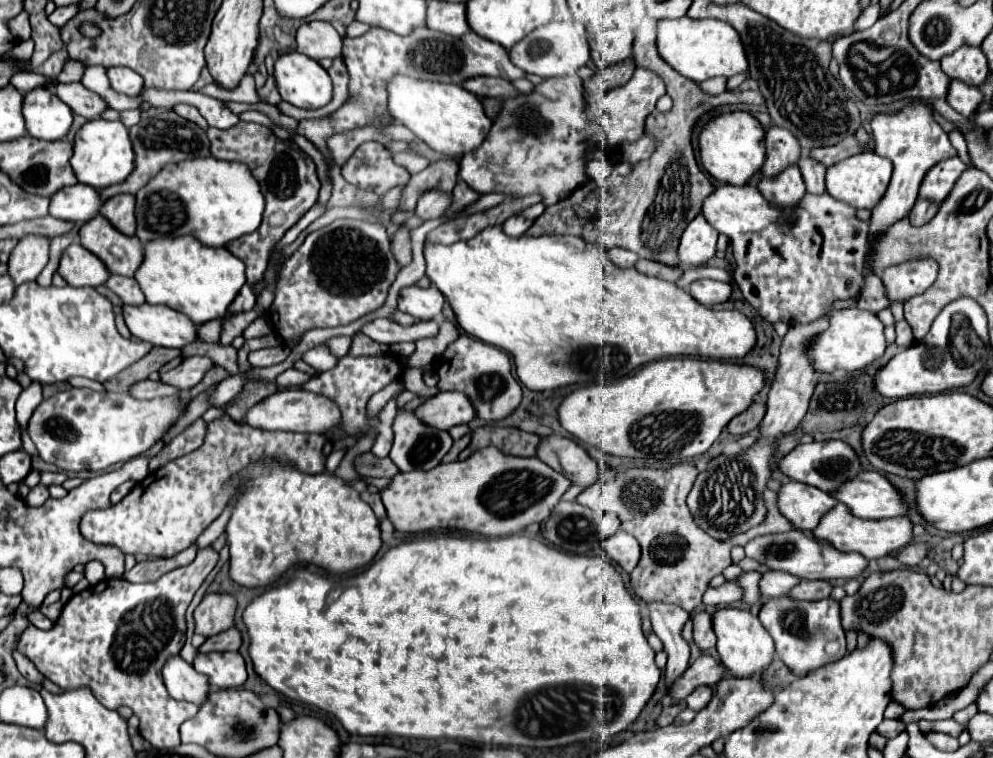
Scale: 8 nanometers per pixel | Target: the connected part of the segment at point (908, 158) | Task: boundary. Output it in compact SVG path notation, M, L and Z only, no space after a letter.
M914 99L914 103L906 103L896 113L876 113L872 115L870 125L872 139L876 143L874 151L894 163L888 193L884 193L884 201L880 201L880 205L876 205L876 209L872 211L870 233L874 233L876 229L884 229L884 225L890 225L892 221L898 221L900 217L908 215L918 197L918 187L926 171L938 161L956 155L956 149L952 147L948 133L934 121L932 105L926 99Z

